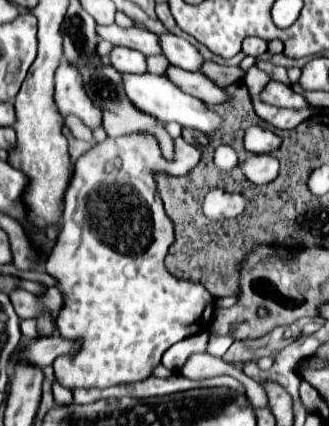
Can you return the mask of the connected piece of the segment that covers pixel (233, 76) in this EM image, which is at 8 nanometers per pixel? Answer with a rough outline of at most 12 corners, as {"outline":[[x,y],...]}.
{"outline":[[207,61],[201,69],[221,87],[241,83],[241,67],[225,67]]}

